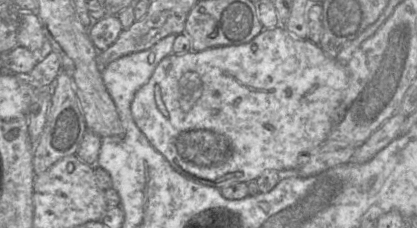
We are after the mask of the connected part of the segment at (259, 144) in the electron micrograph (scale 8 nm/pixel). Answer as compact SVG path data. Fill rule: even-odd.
M280 24L274 28L263 29L260 34L245 44L218 46L186 54L171 53L160 61L148 82L136 92L131 103L131 113L135 123L150 144L168 160L177 172L195 182L221 190L236 183L257 180L266 170L294 169L310 152L326 141L336 118L336 110L348 85L345 64L328 57L319 44L309 39L294 37L284 25Z

